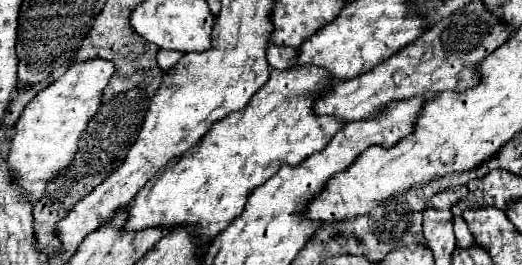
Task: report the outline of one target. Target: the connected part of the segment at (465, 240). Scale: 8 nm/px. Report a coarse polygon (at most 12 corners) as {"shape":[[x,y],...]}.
{"shape":[[454,216],[454,234],[460,248],[474,244],[462,216]]}

